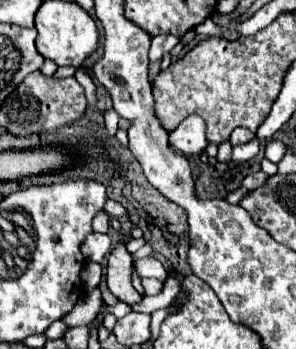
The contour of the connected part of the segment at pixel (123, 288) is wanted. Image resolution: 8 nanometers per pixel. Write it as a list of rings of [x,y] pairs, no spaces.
[[[122,242],[112,250],[108,256],[108,266],[106,266],[106,280],[110,292],[126,304],[136,304],[142,300],[142,296],[134,290],[132,286],[132,256],[126,250]]]

